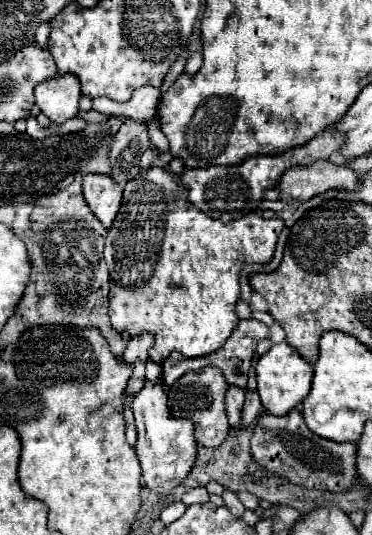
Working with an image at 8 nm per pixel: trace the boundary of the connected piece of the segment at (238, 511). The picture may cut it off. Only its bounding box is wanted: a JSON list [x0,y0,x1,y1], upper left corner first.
[222,491,246,517]

